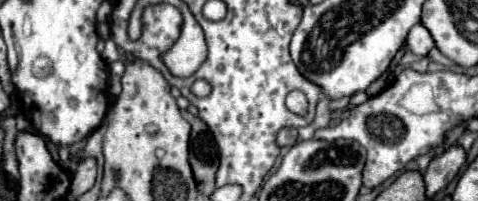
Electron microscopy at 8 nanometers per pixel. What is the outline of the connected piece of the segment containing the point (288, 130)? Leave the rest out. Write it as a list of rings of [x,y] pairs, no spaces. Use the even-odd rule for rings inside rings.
[[[283,127],[277,133],[277,145],[279,147],[293,147],[297,143],[297,129],[293,127]]]

